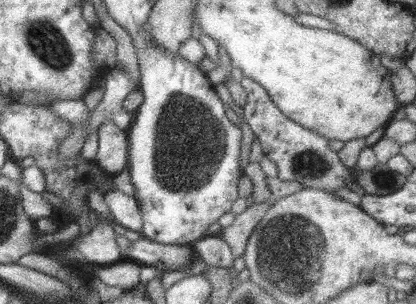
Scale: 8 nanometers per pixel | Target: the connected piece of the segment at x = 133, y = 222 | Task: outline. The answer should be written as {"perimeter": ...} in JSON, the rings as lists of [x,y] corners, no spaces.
{"perimeter":[[[116,189],[105,194],[105,202],[118,230],[130,229],[137,232],[143,230],[143,215],[138,200],[134,196]]]}

